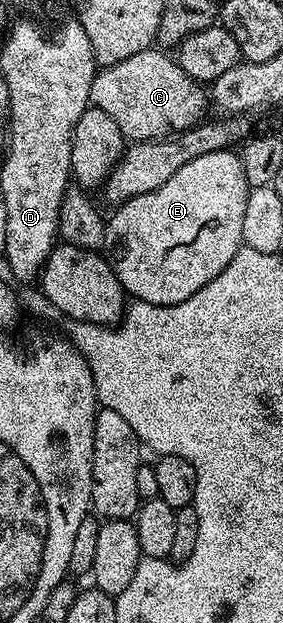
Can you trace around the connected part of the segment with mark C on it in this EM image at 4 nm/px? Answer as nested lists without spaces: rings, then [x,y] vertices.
[[[153,47],[142,50],[138,55],[130,55],[130,59],[122,59],[122,63],[101,68],[92,81],[91,104],[106,111],[106,115],[110,115],[114,123],[118,123],[120,132],[132,143],[167,139],[183,133],[186,129],[199,126],[205,120],[204,108],[209,108],[210,105],[210,97],[205,86],[190,79],[190,75],[186,75],[186,71],[182,71],[182,67],[176,64],[169,54],[167,57],[159,51],[164,52]]]

